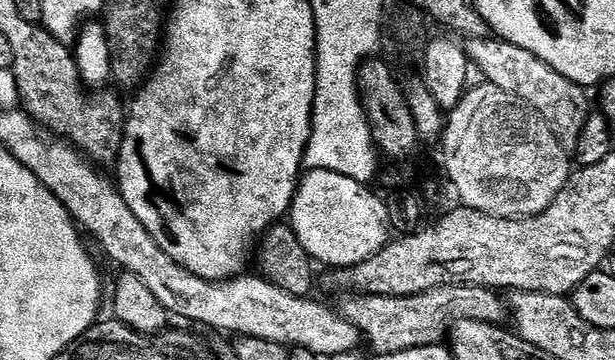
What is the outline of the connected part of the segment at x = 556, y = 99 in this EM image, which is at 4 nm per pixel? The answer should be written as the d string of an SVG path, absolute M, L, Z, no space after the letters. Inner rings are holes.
M492 36L474 37L464 42L465 54L474 66L481 68L481 73L486 82L499 91L507 91L507 95L515 95L523 99L532 109L536 109L551 131L559 139L559 143L566 151L573 151L579 143L584 124L591 112L589 97L584 88L571 79L563 79L559 71L555 71L543 59L531 55L523 47L515 47L515 43L507 43Z

